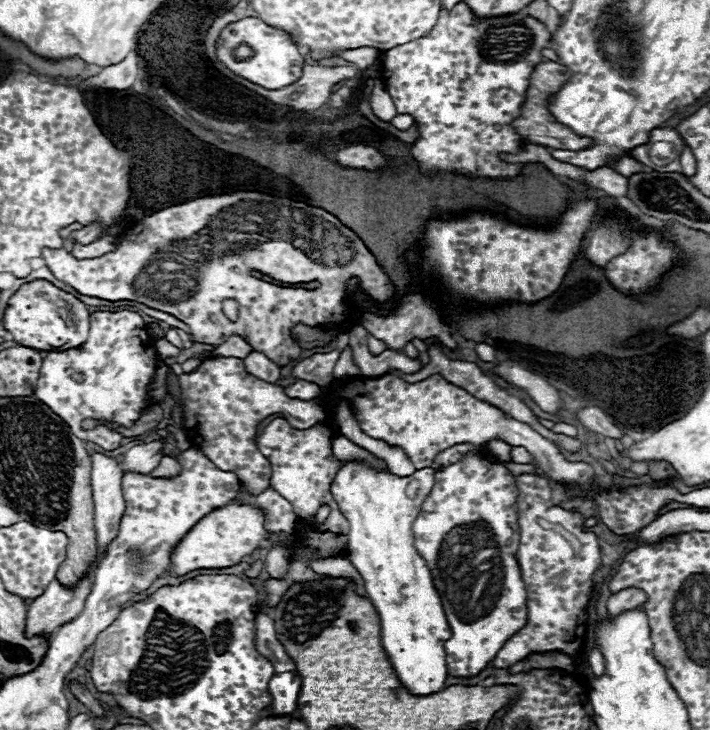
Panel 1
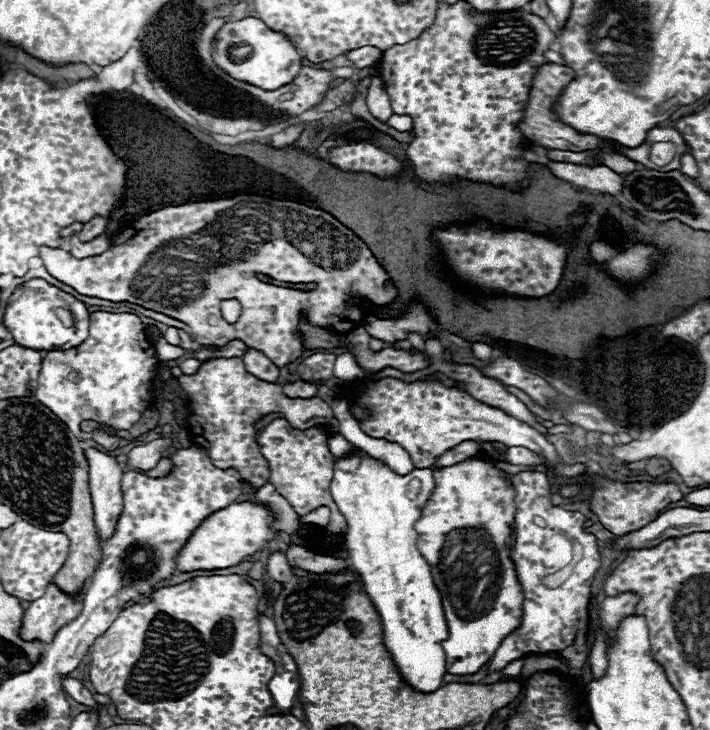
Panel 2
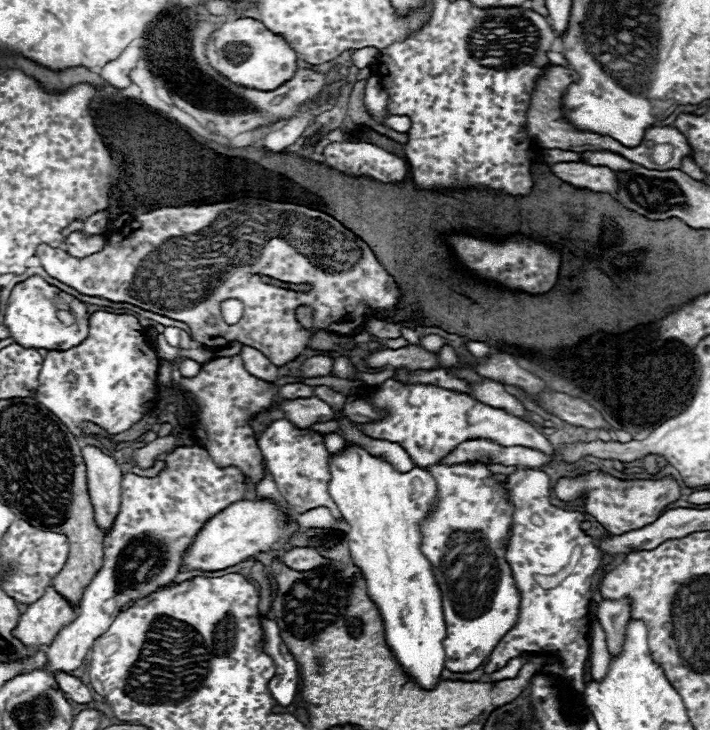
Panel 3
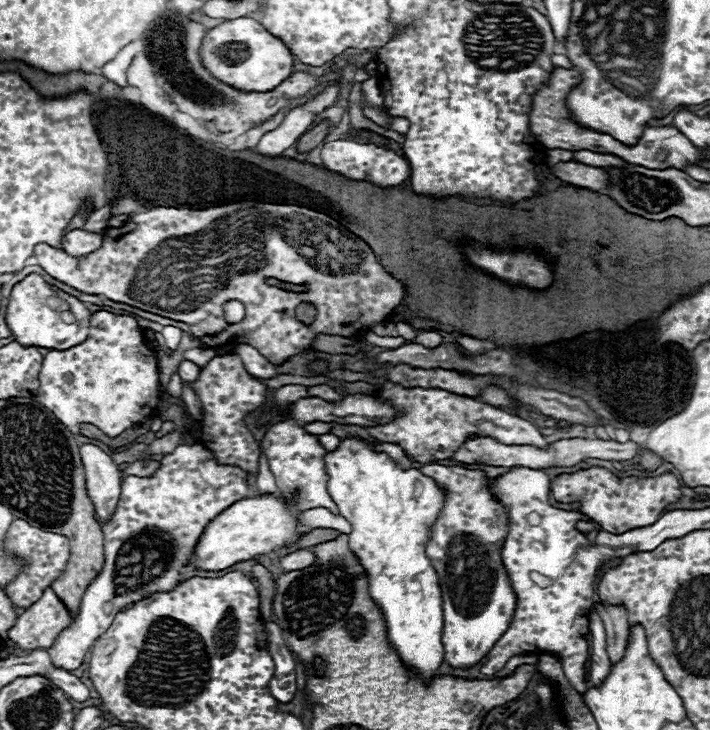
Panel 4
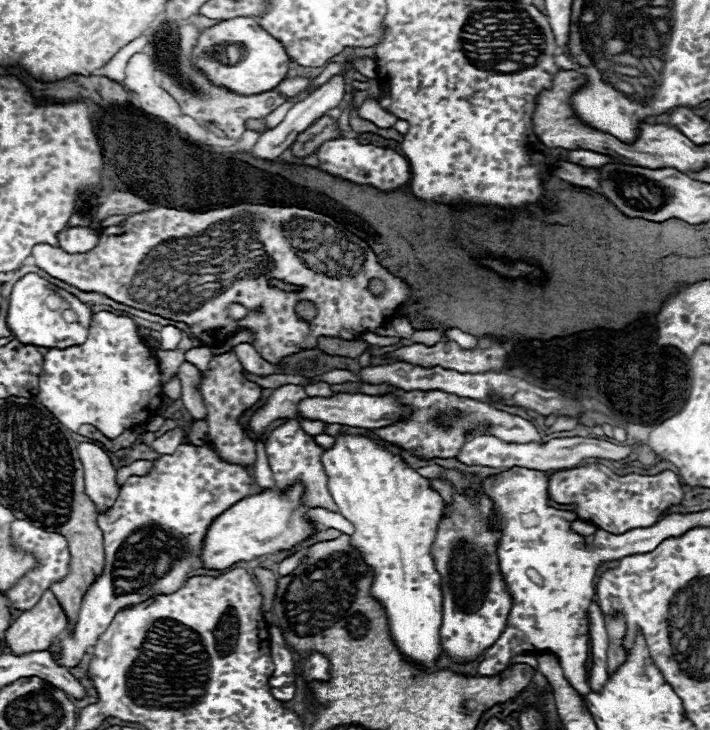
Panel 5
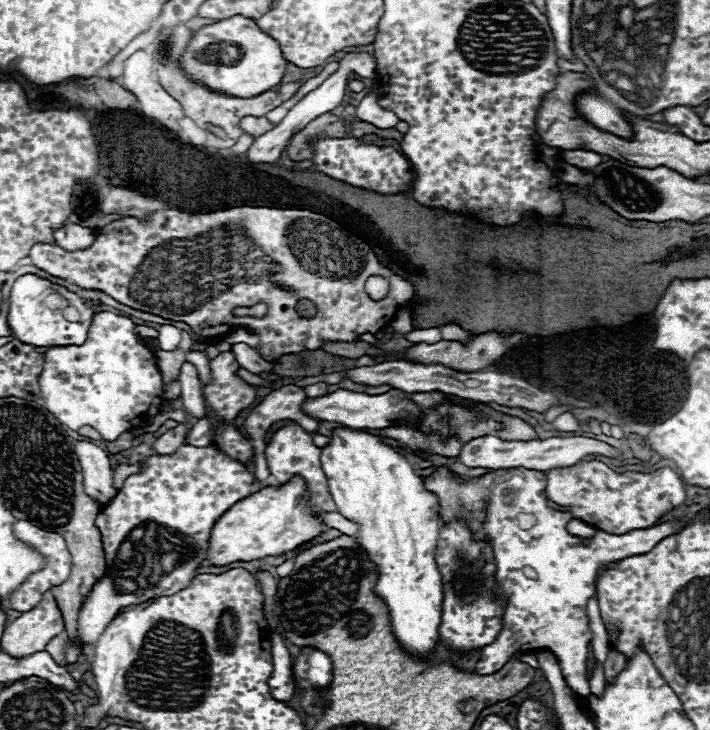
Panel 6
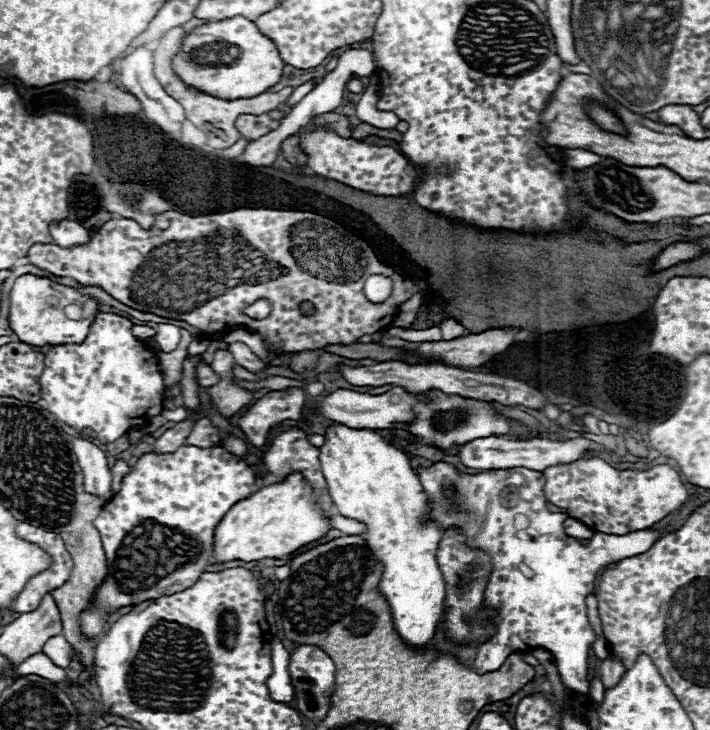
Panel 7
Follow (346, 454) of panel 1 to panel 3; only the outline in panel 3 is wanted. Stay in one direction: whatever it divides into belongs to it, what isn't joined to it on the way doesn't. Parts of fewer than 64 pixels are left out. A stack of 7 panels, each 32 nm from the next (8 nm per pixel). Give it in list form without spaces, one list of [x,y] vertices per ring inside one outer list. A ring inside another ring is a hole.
[[[326,434],[324,436],[324,446],[326,446],[326,450],[328,452],[340,452],[342,450],[342,446],[344,446],[344,438],[342,436],[338,436],[338,434]]]

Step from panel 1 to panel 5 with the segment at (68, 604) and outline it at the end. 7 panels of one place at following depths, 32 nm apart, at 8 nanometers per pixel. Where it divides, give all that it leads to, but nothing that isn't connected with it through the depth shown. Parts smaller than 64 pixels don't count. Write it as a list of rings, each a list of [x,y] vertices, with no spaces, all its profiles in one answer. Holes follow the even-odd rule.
[[[46,590],[42,600],[32,608],[22,612],[6,630],[6,648],[12,654],[30,654],[46,650],[50,642],[66,630],[66,616],[60,608],[56,596]]]

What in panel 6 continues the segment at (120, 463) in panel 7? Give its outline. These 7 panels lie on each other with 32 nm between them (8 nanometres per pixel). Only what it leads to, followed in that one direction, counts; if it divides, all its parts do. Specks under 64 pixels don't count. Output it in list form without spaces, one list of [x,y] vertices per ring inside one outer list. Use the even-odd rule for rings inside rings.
[[[118,464],[118,466],[114,468],[114,488],[118,490],[118,488],[122,486],[124,478],[130,476],[132,472],[138,472],[138,468],[136,468],[136,466],[128,466],[128,464]]]

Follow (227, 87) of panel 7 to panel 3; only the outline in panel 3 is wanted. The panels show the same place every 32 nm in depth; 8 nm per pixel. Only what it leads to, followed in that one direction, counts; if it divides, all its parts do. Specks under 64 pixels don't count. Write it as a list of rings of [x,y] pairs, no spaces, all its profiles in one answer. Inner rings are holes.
[[[238,18],[238,20],[228,20],[220,24],[220,28],[214,30],[206,42],[206,58],[210,66],[226,80],[244,88],[254,88],[254,90],[264,90],[264,92],[278,88],[280,84],[290,80],[290,76],[294,76],[296,72],[296,52],[286,44],[282,36],[272,34],[270,30],[266,30],[262,22],[254,18]],[[234,42],[242,42],[250,46],[248,58],[240,64],[230,64],[224,56],[224,46],[234,44]]]

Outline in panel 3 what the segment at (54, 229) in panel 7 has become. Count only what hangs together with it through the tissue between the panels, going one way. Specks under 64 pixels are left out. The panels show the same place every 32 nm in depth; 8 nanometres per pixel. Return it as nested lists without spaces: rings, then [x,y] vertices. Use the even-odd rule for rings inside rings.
[[[76,230],[76,232],[72,232],[72,234],[66,236],[64,246],[66,246],[66,252],[68,252],[70,256],[82,258],[82,256],[90,256],[90,254],[102,250],[102,246],[104,246],[104,236],[102,236],[102,234],[100,234],[100,236],[98,236],[98,234],[86,236],[84,232]]]

